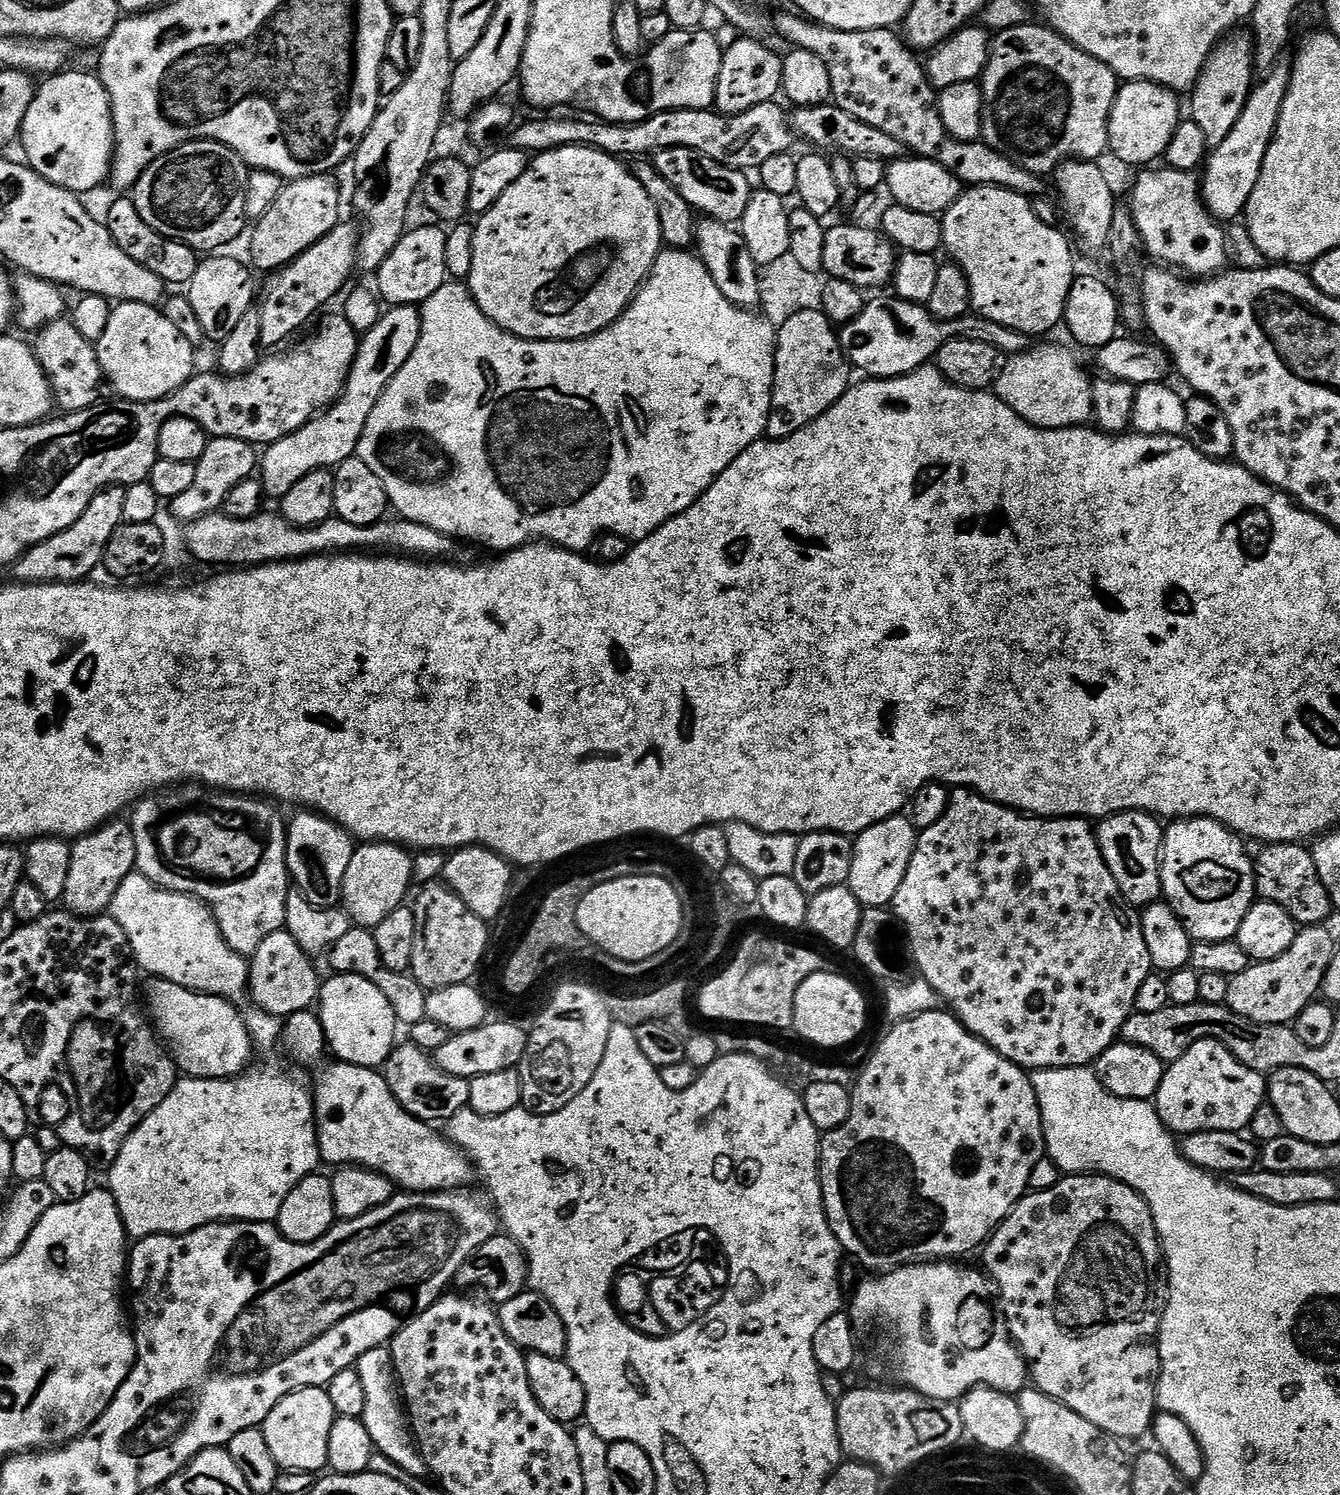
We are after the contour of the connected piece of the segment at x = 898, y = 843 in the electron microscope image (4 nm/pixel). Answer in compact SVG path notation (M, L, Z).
M897 814L870 826L855 837L850 862L850 878L846 887L864 908L888 908L916 849L918 829L912 825L907 815Z

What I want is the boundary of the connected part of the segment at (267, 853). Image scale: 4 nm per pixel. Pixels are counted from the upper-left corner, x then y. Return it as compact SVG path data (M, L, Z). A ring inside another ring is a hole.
M196 782L149 794L130 812L136 868L152 884L171 892L185 892L207 904L230 950L239 956L251 957L258 946L270 938L270 934L284 928L286 918L286 902L290 891L288 834L286 820L280 817L279 810L275 803L259 795L209 790Z

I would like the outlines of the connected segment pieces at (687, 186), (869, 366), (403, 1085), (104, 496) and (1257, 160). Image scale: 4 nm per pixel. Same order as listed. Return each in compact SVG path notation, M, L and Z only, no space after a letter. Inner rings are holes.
M664 148L655 153L654 163L658 174L686 198L686 202L697 213L705 217L721 220L723 224L735 225L746 214L746 206L750 206L750 198L754 184L748 181L747 171L731 168L714 158L706 158L693 148Z
M897 296L867 301L862 314L843 325L838 335L849 363L857 371L860 369L867 377L873 379L892 379L925 367L935 359L945 342L958 336L989 343L1008 356L1026 352L1032 344L1031 337L1024 332L1010 330L1009 327L990 322L978 314L943 321L937 319L925 305L906 302Z
M410 1042L397 1043L383 1069L386 1082L402 1107L414 1118L429 1122L446 1122L454 1114L468 1107L470 1086L467 1080L446 1074L429 1053Z
M126 487L103 488L90 502L90 506L66 531L59 532L54 538L36 544L25 552L15 564L11 565L15 579L22 584L79 584L87 581L95 568L104 562L104 551L120 524L125 523L122 514L126 502Z
M1281 62L1261 80L1264 81L1261 84L1259 81L1248 96L1242 118L1238 118L1234 130L1226 134L1226 142L1211 149L1202 170L1202 199L1209 212L1221 222L1229 222L1239 212L1241 215L1248 207L1250 194L1254 194L1254 186L1258 186L1258 174L1262 174L1266 150L1270 150L1276 133L1282 102L1292 81L1292 69L1287 63Z

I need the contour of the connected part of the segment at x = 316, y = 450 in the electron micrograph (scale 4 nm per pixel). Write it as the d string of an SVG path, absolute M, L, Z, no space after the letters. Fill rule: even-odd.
M410 304L389 307L377 324L360 336L360 345L356 348L354 366L344 393L320 415L306 422L306 426L263 449L258 460L258 479L269 497L290 494L294 482L302 482L306 474L319 468L335 470L342 462L357 455L362 430L366 430L366 421L370 419L370 414L374 414L378 398L382 398L394 374L406 366L410 354L414 354L414 346L418 346L419 337L420 308Z

